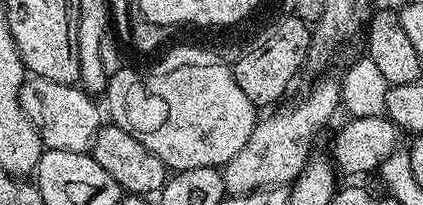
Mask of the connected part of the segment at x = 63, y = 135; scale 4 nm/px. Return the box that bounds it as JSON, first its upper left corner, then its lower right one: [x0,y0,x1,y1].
[20,77,104,153]

